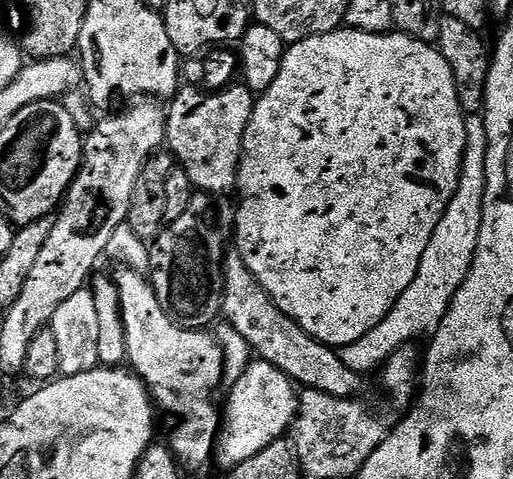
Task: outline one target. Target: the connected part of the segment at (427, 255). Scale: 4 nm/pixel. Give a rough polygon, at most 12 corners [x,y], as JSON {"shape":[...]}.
{"shape":[[465,116],[459,185],[407,293],[347,369],[380,368],[441,326],[473,264],[485,205],[485,116]]}

